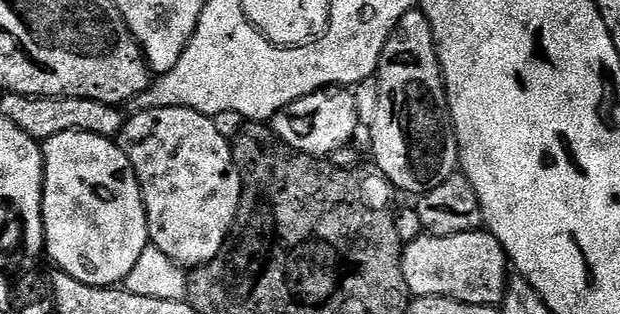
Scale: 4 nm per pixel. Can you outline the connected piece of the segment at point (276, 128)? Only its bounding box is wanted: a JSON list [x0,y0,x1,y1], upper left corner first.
[272,86,360,159]

